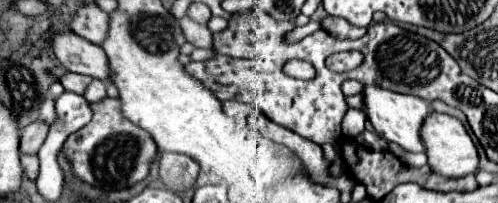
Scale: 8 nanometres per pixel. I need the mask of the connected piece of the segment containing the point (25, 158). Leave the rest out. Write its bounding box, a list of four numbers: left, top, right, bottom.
[20,154,38,180]

